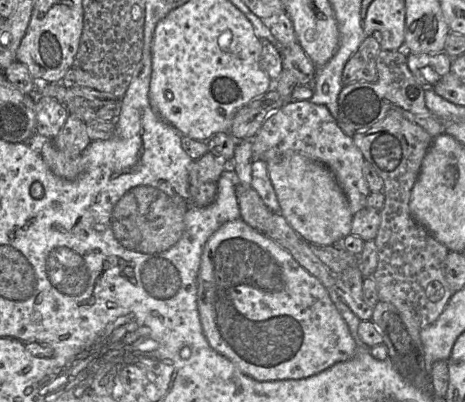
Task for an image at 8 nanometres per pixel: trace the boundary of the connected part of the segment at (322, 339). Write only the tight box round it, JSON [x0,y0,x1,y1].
[197,218,356,381]

